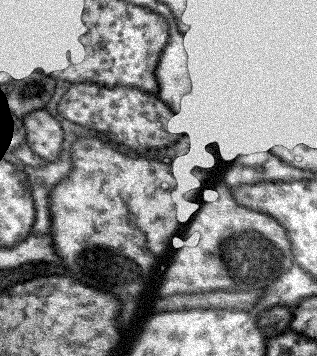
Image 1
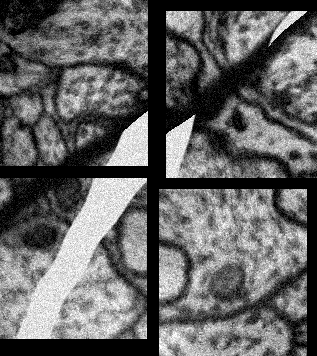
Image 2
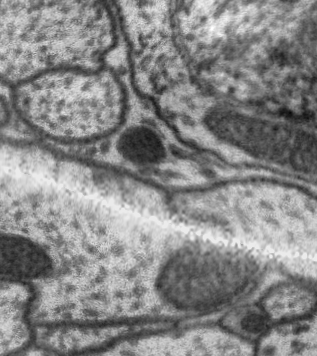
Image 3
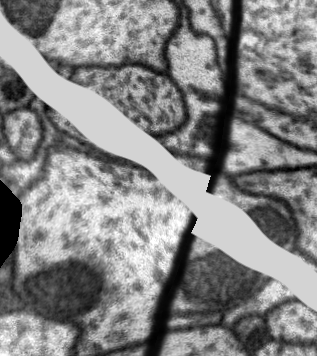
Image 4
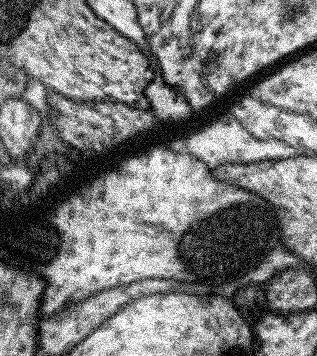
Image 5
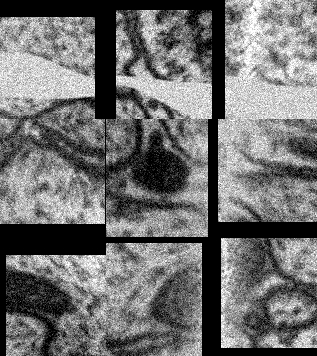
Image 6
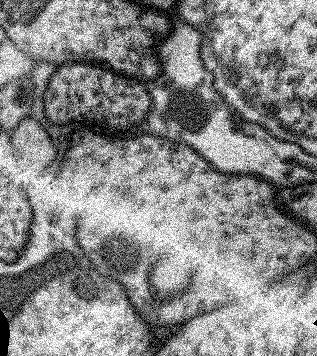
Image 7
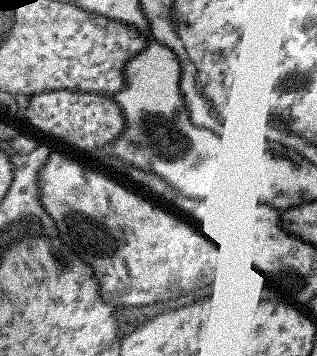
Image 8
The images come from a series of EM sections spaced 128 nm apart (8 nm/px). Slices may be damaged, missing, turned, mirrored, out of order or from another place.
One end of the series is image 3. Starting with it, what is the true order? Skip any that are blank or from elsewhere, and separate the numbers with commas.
3, 6, 5, 4, 1, 8, 7, 2

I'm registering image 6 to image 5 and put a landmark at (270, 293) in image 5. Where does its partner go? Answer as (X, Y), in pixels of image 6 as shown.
(283, 314)

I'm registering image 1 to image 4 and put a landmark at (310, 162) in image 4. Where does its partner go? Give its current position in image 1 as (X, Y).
(283, 176)

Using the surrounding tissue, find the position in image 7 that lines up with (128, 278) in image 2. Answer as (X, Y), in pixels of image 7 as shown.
(157, 315)

